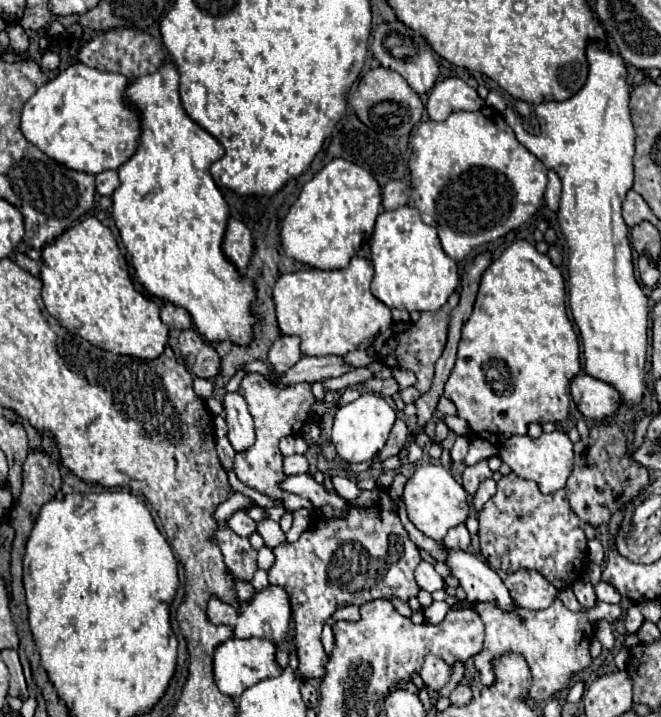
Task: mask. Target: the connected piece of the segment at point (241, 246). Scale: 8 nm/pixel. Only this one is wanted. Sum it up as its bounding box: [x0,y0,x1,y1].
[224,218,252,272]

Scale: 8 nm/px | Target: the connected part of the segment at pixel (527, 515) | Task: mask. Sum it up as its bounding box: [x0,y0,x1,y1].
[478,472,587,590]

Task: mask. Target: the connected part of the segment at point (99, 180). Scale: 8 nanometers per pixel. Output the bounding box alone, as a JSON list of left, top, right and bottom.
[96,170,120,196]

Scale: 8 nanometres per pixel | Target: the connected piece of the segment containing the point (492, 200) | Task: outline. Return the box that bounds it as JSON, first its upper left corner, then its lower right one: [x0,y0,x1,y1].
[408,106,548,260]

